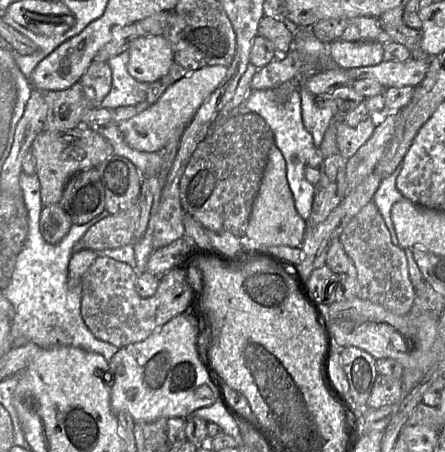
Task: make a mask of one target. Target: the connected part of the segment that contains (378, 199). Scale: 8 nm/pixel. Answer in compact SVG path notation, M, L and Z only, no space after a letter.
M402 163L397 166L397 168L390 176L382 180L379 188L377 189L371 200L377 205L379 212L382 215L386 223L386 226L390 231L392 243L395 246L398 246L399 241L394 229L390 213L392 206L395 203L404 199L404 196L396 187L396 180L401 170L402 170Z

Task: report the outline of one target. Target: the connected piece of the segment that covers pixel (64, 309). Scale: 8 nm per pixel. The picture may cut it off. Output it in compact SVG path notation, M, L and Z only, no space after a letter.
M21 172L19 185L28 212L29 229L24 247L17 257L11 281L2 291L15 311L10 322L11 336L13 338L25 337L43 349L60 345L81 348L101 354L107 361L110 361L119 348L99 340L93 335L81 315L81 285L73 288L68 286L68 265L74 253L75 244L91 226L110 214L104 209L102 213L86 224L72 225L66 236L58 244L49 244L44 240L39 229L39 219L43 206L37 175L35 173L27 175Z

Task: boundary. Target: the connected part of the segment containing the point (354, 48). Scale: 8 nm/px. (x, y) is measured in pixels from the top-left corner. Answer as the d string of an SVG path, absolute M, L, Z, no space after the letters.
M335 40L328 44L333 62L342 69L375 66L383 62L383 43Z

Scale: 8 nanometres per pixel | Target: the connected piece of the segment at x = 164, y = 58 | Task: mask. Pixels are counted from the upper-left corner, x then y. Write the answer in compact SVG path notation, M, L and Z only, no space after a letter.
M163 36L138 37L128 53L128 72L142 83L158 81L168 74L173 64L173 51Z

